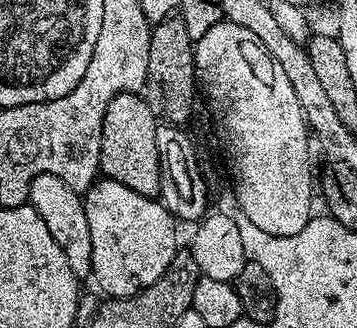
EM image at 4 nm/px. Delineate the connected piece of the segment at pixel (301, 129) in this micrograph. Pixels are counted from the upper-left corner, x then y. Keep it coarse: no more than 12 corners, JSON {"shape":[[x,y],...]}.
{"shape":[[221,19],[197,80],[263,234],[315,215],[309,125],[283,66]]}

